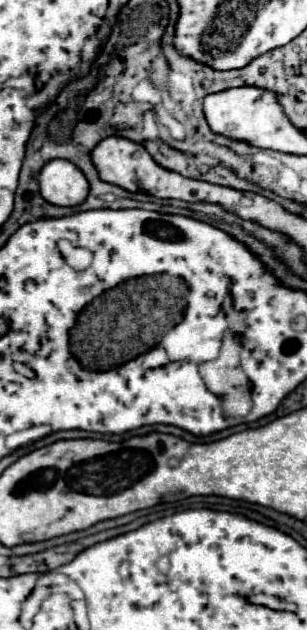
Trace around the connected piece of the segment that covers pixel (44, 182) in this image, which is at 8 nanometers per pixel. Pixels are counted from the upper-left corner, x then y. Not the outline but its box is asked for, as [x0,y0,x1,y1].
[40,159,90,207]

